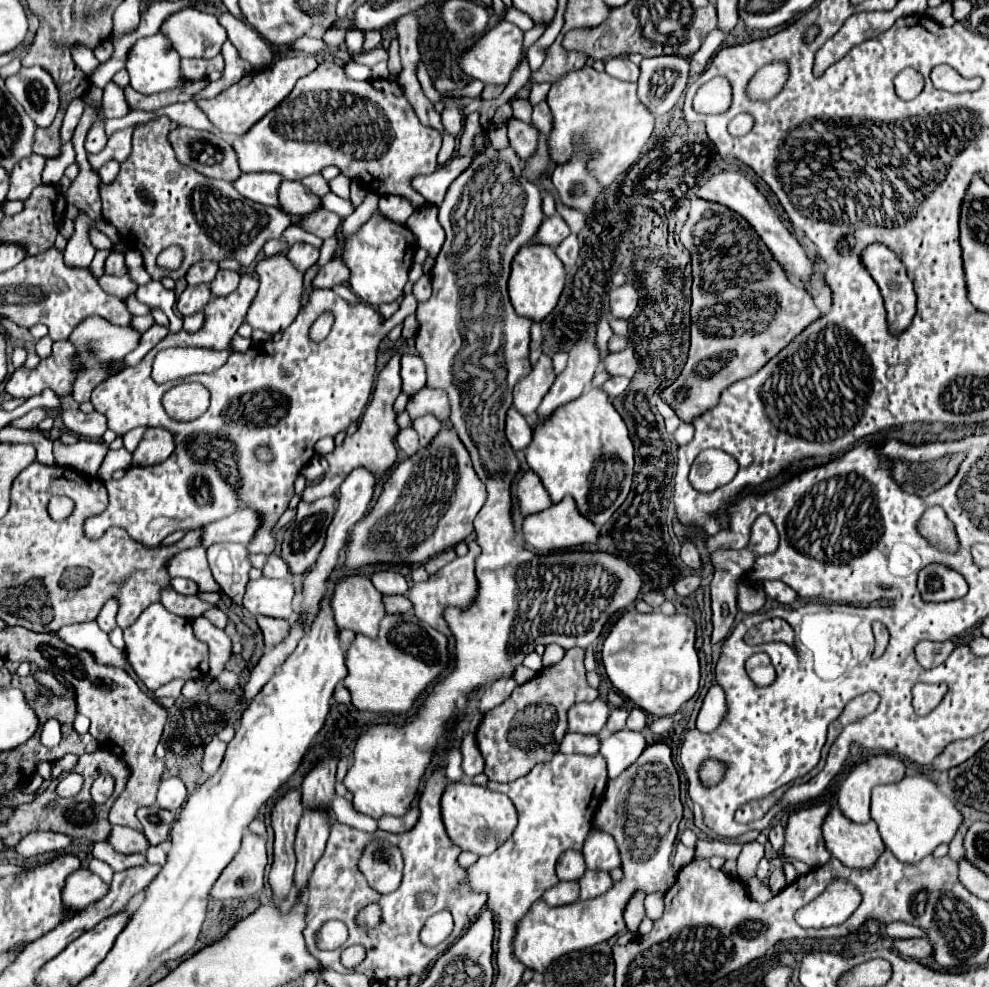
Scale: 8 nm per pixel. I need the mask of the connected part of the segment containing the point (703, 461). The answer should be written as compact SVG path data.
M703 450L693 466L689 480L699 492L713 492L719 486L731 482L737 474L737 462L723 450Z

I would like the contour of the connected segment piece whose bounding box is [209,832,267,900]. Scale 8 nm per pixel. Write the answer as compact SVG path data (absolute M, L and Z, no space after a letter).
M245 832L241 850L235 854L231 864L221 872L209 896L215 900L227 900L261 892L265 866L267 866L265 838L253 832Z

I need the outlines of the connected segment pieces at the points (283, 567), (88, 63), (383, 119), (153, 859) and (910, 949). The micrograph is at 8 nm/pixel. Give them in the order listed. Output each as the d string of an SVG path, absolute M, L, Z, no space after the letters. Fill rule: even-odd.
M269 554L261 572L267 578L289 578L291 576L291 574L287 574L287 564L283 564L283 560L277 554Z
M75 44L71 46L71 52L73 52L73 60L75 64L79 64L79 68L85 72L85 74L91 74L95 70L95 64L99 64L99 60L95 58L93 50L85 44Z
M323 62L315 72L297 80L291 96L263 116L263 120L255 122L251 130L239 136L233 142L233 148L239 158L239 166L243 172L275 172L285 180L303 180L309 174L321 172L325 166L335 164L341 168L345 176L361 176L367 188L377 182L377 194L395 194L407 198L415 208L425 206L425 200L415 188L411 180L417 176L425 176L435 172L437 168L437 152L441 148L441 132L429 126L423 126L407 100L403 100L403 92L397 82L389 80L347 80L341 66L335 62Z
M160 844L148 848L147 862L151 862L151 864L159 864L159 866L165 864L165 852Z
M909 938L909 940L893 940L895 950L905 956L905 958L913 958L913 960L921 960L927 958L931 954L931 946L925 938Z

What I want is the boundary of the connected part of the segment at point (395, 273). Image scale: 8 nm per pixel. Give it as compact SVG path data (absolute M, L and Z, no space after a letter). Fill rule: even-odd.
M375 212L371 220L365 222L361 230L347 240L341 252L343 260L347 260L347 266L351 268L351 290L357 294L361 302L371 306L397 300L403 294L403 286L407 284L407 274L413 264L415 250L415 236L411 236L411 232L407 232L405 226L389 222L381 218L379 212Z

